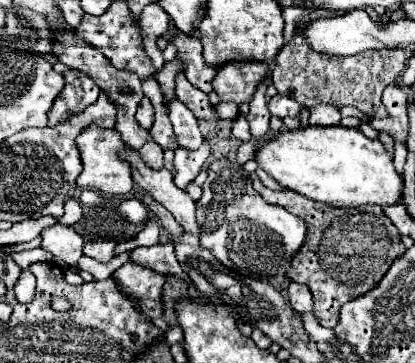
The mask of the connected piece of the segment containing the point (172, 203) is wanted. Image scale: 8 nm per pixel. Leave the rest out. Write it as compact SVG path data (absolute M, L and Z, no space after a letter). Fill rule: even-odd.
M128 148L122 158L134 164L134 182L140 188L144 188L156 202L168 208L174 214L174 218L180 222L186 234L200 236L200 228L196 224L196 202L174 184L174 174L166 168L160 168L160 170L146 168L138 152L134 152L132 148Z

